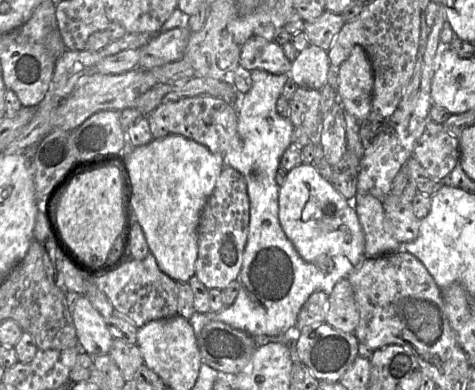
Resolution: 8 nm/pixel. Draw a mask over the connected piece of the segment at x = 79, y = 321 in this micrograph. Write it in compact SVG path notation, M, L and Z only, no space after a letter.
M83 295L70 299L79 347L91 356L109 354L114 338L100 312Z

